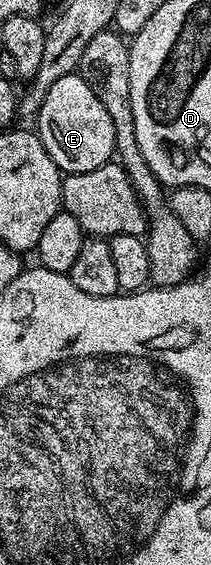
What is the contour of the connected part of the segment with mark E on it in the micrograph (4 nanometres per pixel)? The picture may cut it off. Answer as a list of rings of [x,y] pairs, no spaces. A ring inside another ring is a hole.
[[[72,74],[53,82],[45,94],[45,102],[41,102],[41,110],[37,117],[37,134],[53,162],[60,172],[70,174],[97,170],[97,166],[112,163],[115,151],[115,127],[109,119],[109,110],[101,106],[97,94],[85,82],[85,78]]]

